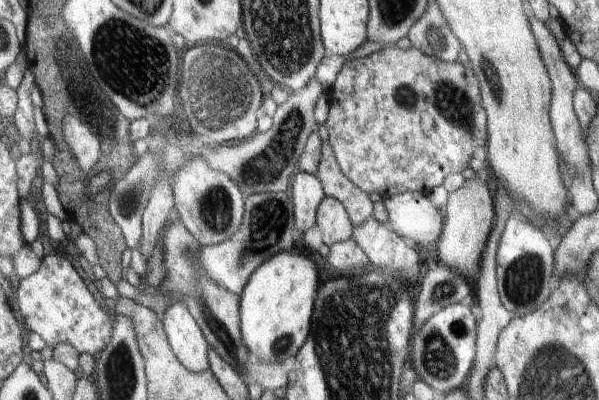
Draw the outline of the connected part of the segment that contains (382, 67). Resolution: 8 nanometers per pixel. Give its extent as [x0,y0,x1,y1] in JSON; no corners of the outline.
[326,46,487,199]

